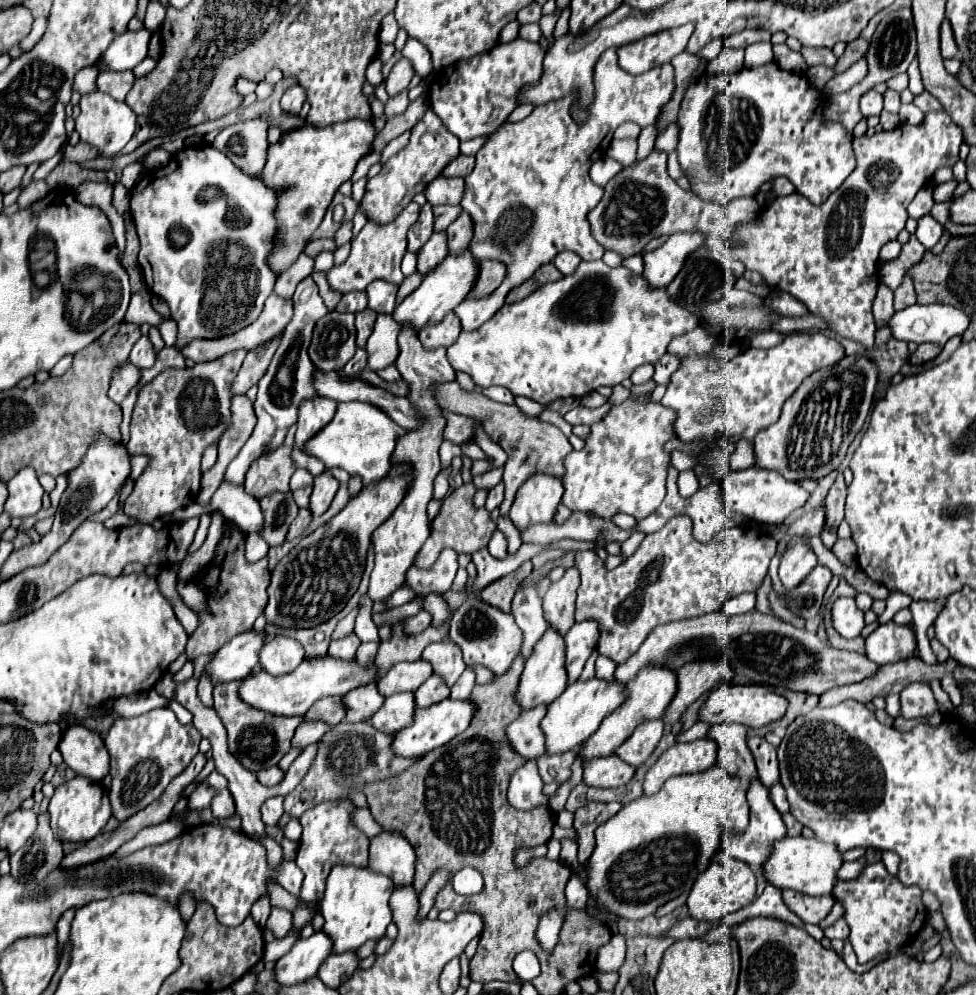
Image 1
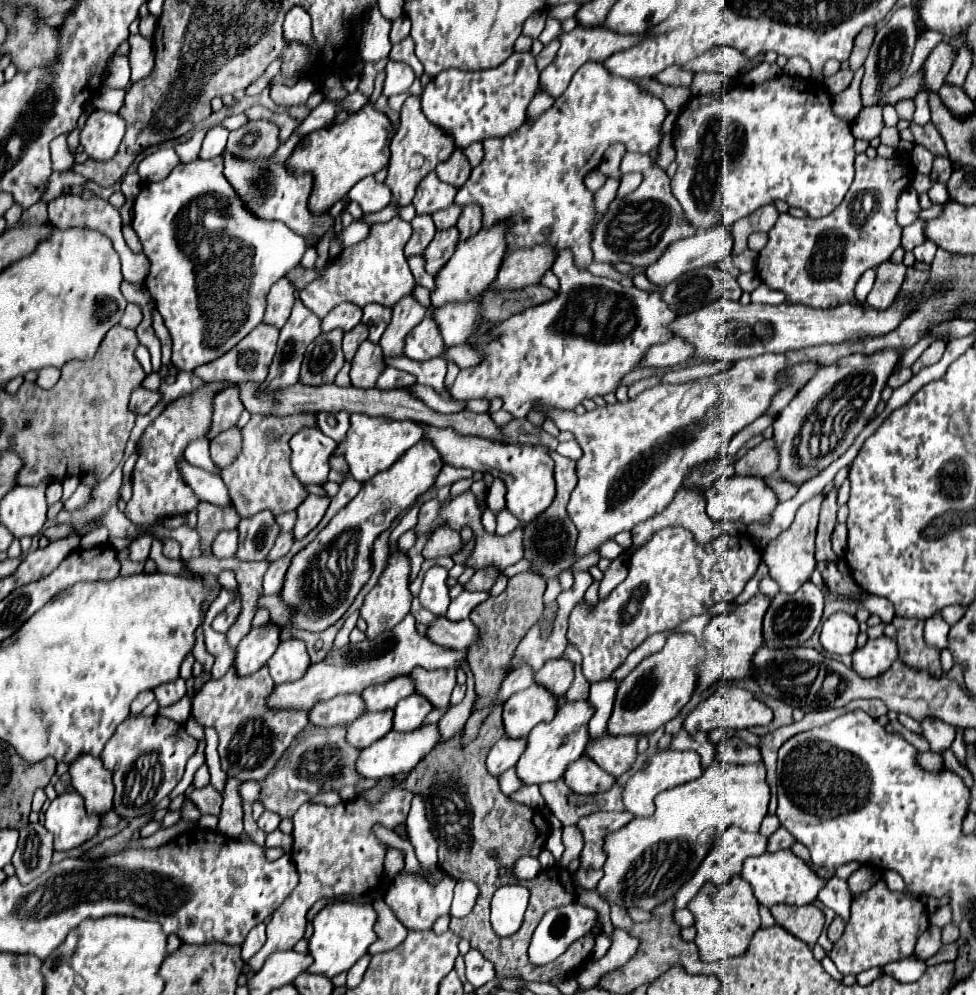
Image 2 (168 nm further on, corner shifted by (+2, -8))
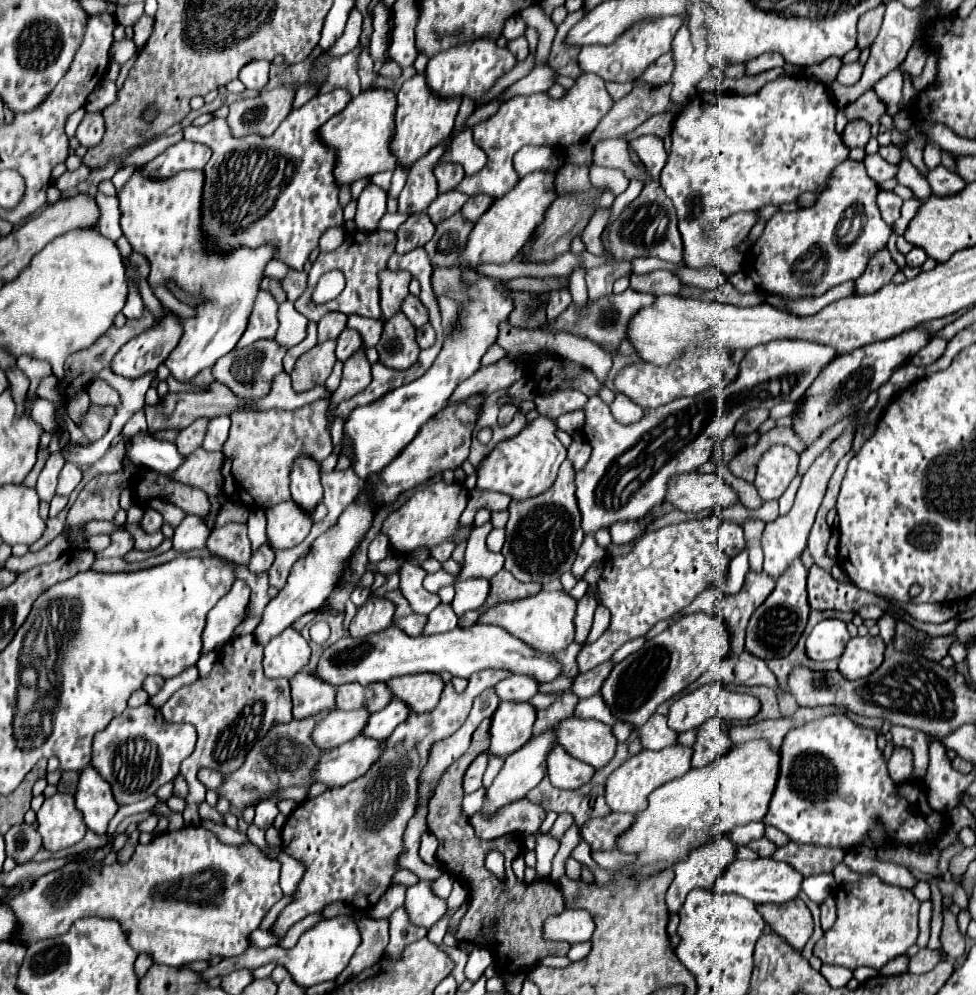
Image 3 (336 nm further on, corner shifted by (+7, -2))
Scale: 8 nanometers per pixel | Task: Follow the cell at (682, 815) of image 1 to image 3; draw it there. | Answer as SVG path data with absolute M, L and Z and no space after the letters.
M753 740L741 746L731 746L727 754L715 758L709 766L705 768L691 768L687 774L683 774L681 778L669 780L663 786L655 788L649 794L649 806L647 810L637 814L635 824L631 826L629 832L625 832L625 836L619 840L617 848L621 852L627 854L637 854L637 860L631 868L623 870L625 874L637 872L643 876L655 874L663 868L673 866L675 862L681 862L687 858L687 854L705 844L707 840L711 840L717 834L723 834L735 826L743 826L743 822L757 822L761 818L765 818L775 784L777 784L777 774L779 774L779 760L781 754L777 750L773 750L769 746L767 740Z

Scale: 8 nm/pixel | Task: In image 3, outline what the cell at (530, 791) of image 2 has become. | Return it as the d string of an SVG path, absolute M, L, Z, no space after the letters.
M481 788L481 790L477 790L477 792L469 794L469 796L465 796L465 800L463 800L463 804L461 804L461 814L463 814L465 818L473 816L475 812L481 810L483 800L485 800L485 788Z

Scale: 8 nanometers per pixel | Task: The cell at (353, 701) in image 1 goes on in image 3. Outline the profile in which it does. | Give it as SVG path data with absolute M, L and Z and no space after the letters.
M301 672L289 680L291 700L293 700L293 718L307 718L321 710L335 708L335 688L321 682L315 674Z

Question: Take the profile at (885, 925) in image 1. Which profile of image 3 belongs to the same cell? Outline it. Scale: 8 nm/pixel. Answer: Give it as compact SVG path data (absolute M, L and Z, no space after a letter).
M873 876L839 886L833 896L837 904L837 920L833 928L827 930L813 946L813 956L817 956L823 964L845 966L849 970L859 966L881 970L887 962L905 954L905 950L915 944L919 934L919 900L913 892L889 886Z

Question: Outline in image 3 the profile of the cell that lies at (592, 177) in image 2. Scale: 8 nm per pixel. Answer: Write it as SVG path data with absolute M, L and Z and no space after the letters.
M591 166L591 184L612 189L614 196L618 196L626 190L630 180L624 173L617 169L601 168L601 166Z

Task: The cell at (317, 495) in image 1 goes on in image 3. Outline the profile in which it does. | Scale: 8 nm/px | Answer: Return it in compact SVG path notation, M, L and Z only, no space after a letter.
M283 502L265 510L267 518L267 542L273 550L289 550L301 544L313 520L295 502Z

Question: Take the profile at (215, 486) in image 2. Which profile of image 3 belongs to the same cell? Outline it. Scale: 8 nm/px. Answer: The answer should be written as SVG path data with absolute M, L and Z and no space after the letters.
M137 432L131 438L127 448L127 458L131 464L143 470L157 470L159 474L171 474L183 464L183 456L177 452L177 446L167 440L159 440L149 432Z

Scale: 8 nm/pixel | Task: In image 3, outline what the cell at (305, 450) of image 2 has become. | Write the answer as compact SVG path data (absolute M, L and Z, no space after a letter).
M309 456L297 458L291 470L291 500L303 512L313 514L321 498L323 498L323 486L319 478L319 464Z

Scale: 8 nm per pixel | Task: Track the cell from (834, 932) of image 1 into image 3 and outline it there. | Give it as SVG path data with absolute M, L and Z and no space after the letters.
M827 898L825 902L819 904L819 908L821 908L821 926L823 926L823 930L829 930L833 926L835 918L837 918L837 914L835 914L835 900Z

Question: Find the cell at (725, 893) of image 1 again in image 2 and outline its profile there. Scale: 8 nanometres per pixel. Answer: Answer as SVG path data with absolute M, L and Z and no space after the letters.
M740 874L732 876L726 884L712 886L708 890L708 884L704 884L698 894L690 900L688 910L694 914L694 926L696 926L696 946L700 950L700 960L714 962L728 956L738 956L748 948L748 942L752 934L760 928L760 916L758 916L758 900L746 880L742 880Z

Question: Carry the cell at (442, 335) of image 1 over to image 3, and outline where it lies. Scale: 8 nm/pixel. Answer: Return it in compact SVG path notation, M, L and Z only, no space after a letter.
M401 312L393 314L389 322L383 322L383 334L375 348L379 352L379 362L383 366L407 370L419 356L413 324Z

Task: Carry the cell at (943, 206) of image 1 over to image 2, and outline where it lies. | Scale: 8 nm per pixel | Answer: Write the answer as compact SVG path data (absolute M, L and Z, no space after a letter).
M916 220L914 224L906 226L904 232L902 232L902 248L906 250L912 250L916 248L918 244L922 244L926 240L924 236L924 226L926 226L926 220Z

